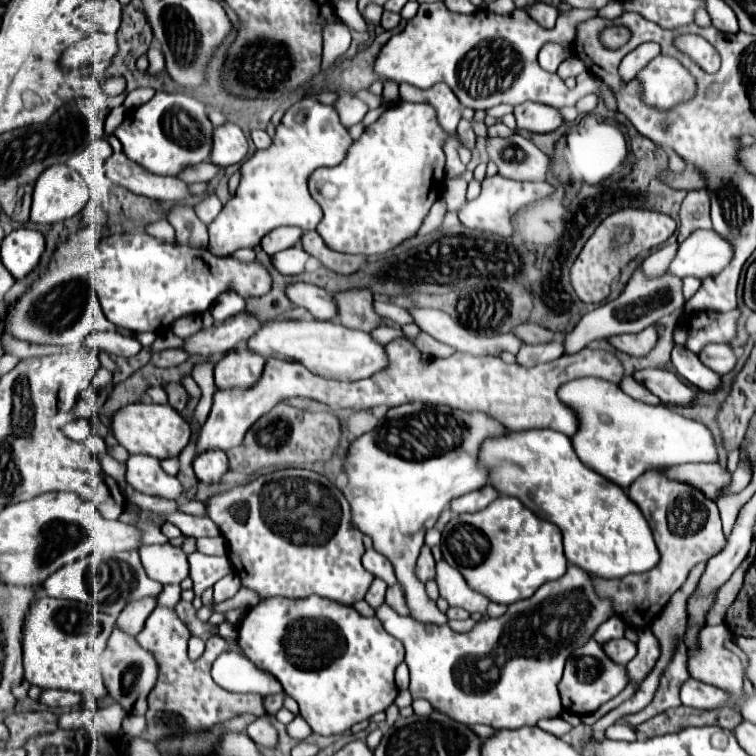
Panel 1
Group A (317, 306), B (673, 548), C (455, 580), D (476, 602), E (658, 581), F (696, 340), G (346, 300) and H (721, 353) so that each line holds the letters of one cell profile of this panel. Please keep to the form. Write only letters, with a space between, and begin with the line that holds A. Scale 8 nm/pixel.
A
B E
C D
F
G
H

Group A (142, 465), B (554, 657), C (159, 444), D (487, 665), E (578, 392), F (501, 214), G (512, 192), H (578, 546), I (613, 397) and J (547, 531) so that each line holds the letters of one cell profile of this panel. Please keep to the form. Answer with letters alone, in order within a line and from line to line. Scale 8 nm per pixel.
A
B D
C
E I
F G
H
J

